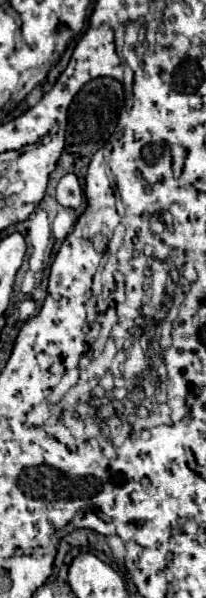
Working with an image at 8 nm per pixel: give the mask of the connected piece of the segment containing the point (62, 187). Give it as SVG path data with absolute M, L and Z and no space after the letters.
M69 173L65 175L59 185L57 185L57 201L63 205L63 207L73 207L77 209L81 205L81 199L83 199L83 191L81 191L81 185L79 185L79 179Z

